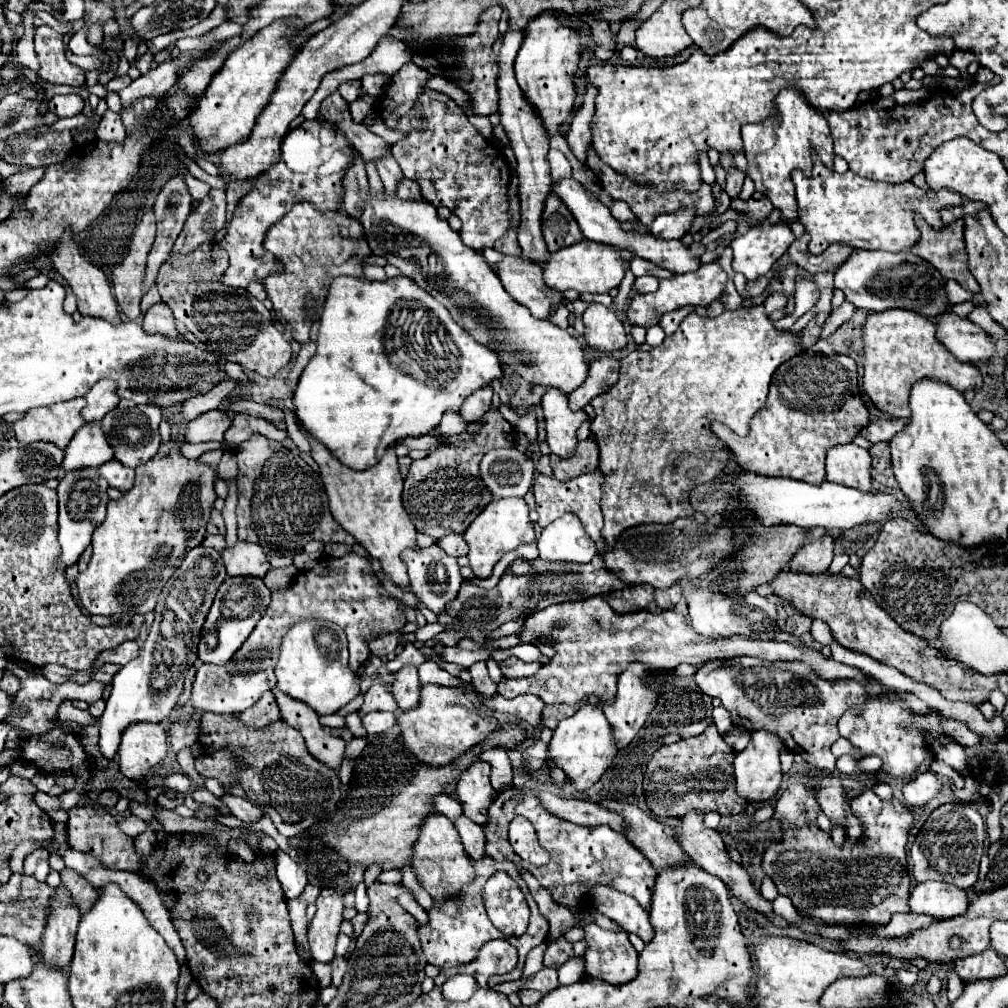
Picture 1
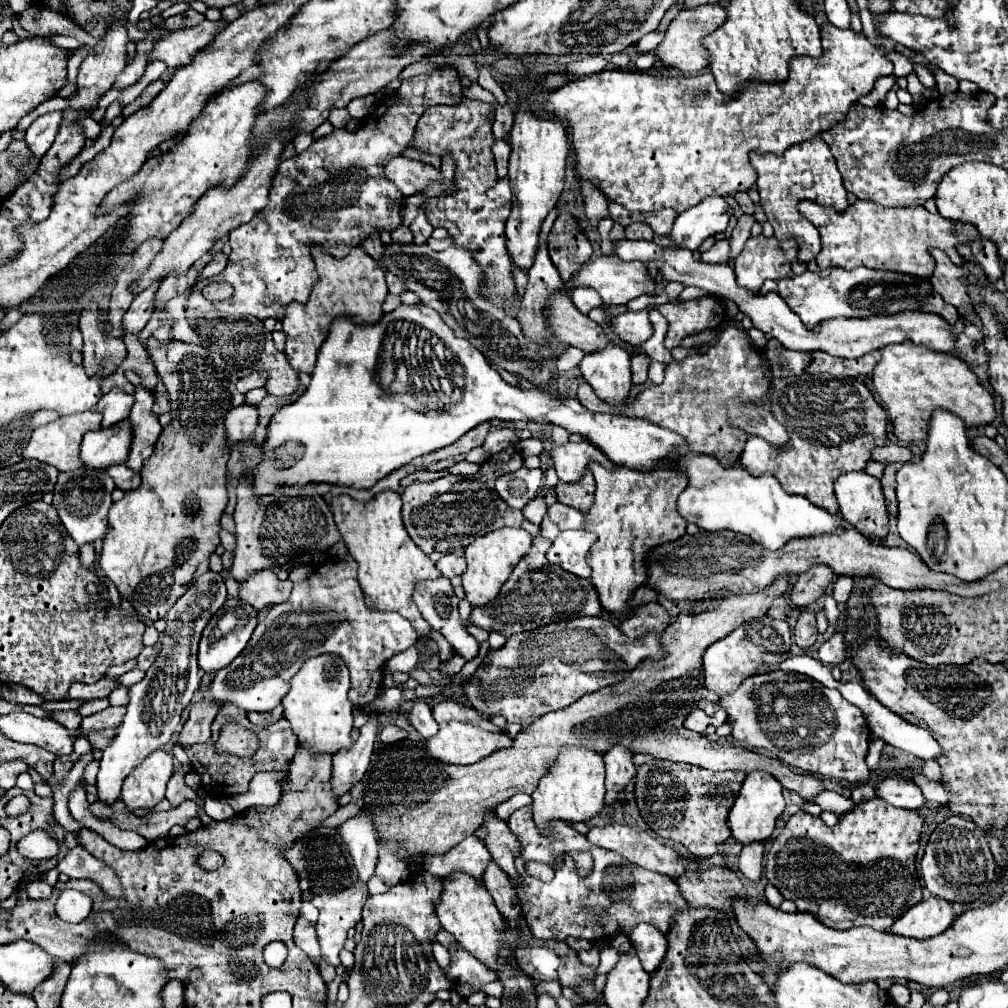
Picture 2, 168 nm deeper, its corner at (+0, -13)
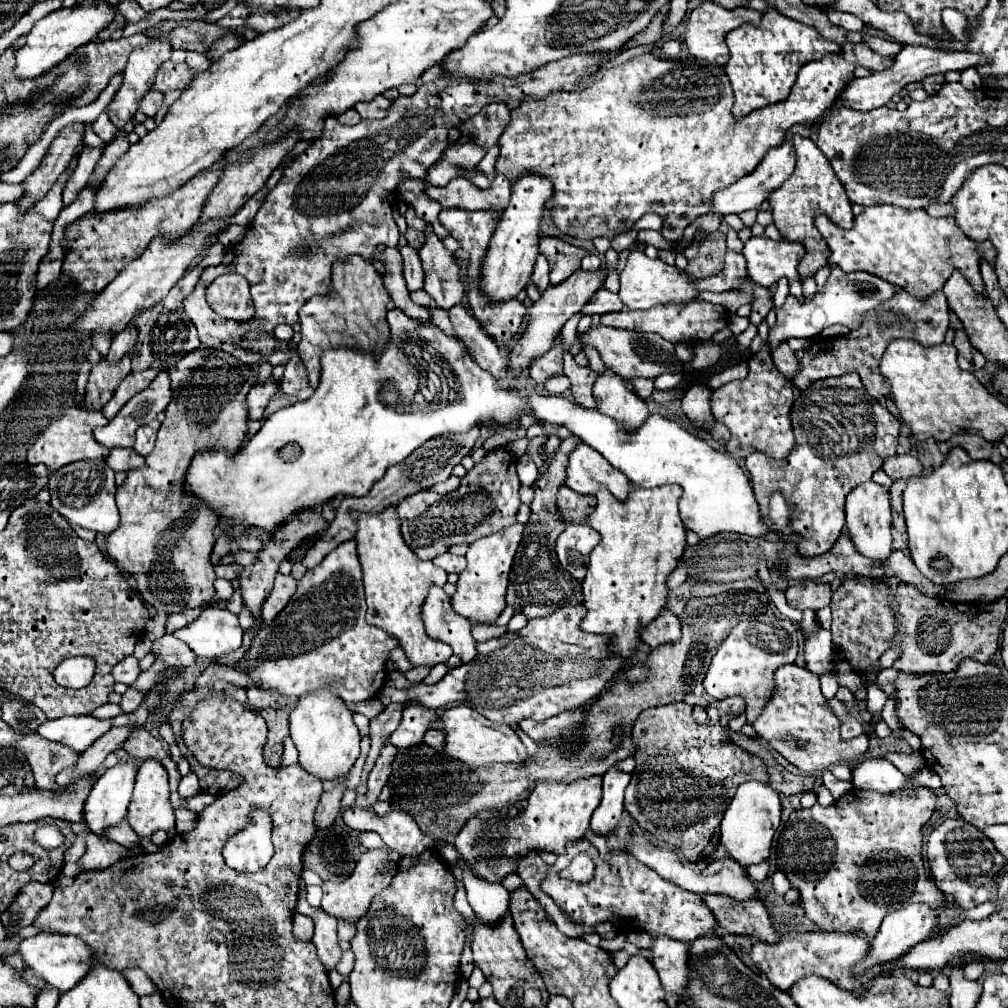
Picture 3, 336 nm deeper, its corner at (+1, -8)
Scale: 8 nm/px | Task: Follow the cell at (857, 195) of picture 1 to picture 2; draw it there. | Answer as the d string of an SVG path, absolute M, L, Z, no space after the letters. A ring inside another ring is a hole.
M857 199L843 213L839 213L835 207L825 207L815 201L799 201L799 211L821 233L823 245L819 255L815 257L819 269L855 269L859 265L865 265L871 269L903 271L927 279L935 267L935 261L929 255L931 247L939 247L953 263L961 265L963 259L957 253L955 245L979 239L979 231L977 227L971 227L971 223L955 223L941 217L939 213L929 213L925 207L881 207L873 201Z

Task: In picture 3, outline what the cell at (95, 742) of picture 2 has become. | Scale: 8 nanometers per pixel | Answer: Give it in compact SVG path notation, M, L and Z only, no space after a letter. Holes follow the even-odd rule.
M144 728L136 730L122 748L124 748L130 756L134 756L134 758L138 758L138 760L142 760L142 762L148 760L148 758L158 760L158 762L166 768L166 772L168 772L168 776L170 776L170 790L174 792L174 790L178 788L180 772L178 772L178 768L176 768L176 762L174 762L174 760L170 758L170 754L162 748L160 740L156 740L148 730L144 730Z

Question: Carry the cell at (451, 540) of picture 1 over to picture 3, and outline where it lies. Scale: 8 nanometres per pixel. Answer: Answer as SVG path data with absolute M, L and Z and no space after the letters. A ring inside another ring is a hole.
M446 552L446 554L442 554L442 556L436 556L432 562L434 562L436 566L444 568L448 574L450 574L450 572L460 574L460 572L464 570L464 566L466 566L466 558L464 558L464 556L454 556L454 554L450 554L450 552Z

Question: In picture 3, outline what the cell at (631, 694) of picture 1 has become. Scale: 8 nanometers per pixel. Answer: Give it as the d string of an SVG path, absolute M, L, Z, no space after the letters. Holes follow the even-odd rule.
M610 768L604 774L604 794L602 802L592 814L590 830L598 836L608 836L616 830L620 816L624 812L624 790L630 782L630 774L618 772L616 768Z

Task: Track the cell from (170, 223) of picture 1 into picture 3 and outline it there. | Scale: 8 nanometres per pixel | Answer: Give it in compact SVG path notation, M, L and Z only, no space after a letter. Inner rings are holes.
M128 328L128 330L122 330L120 334L116 334L112 340L110 352L106 356L108 362L120 362L120 358L124 358L132 352L134 344L136 344L136 330L134 328Z

